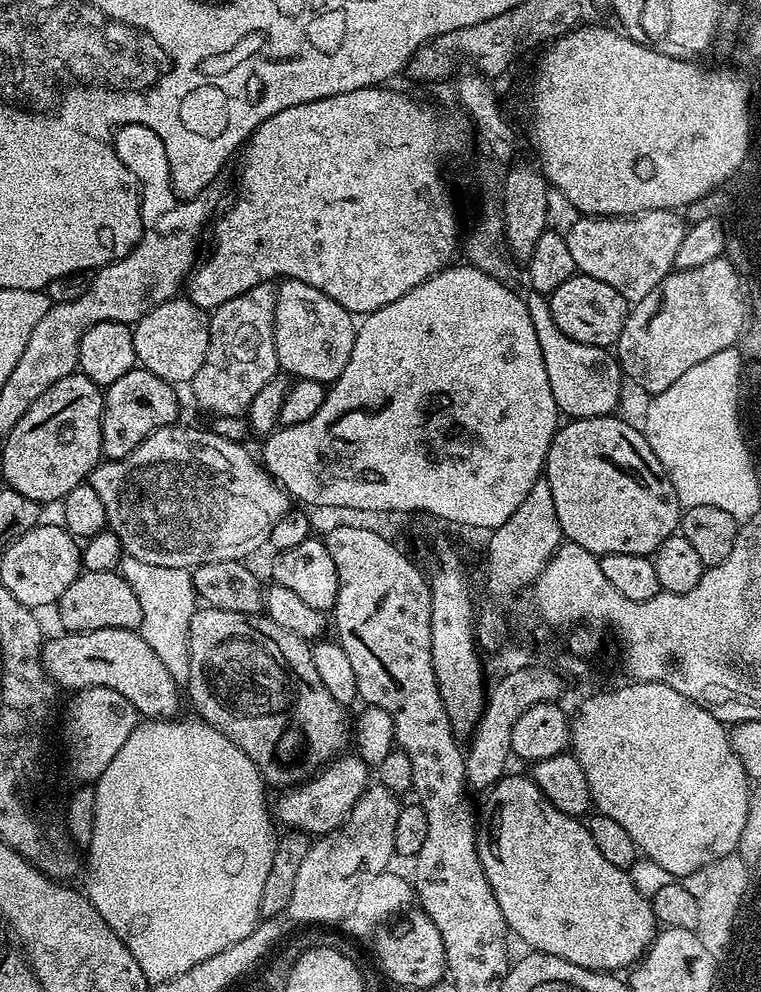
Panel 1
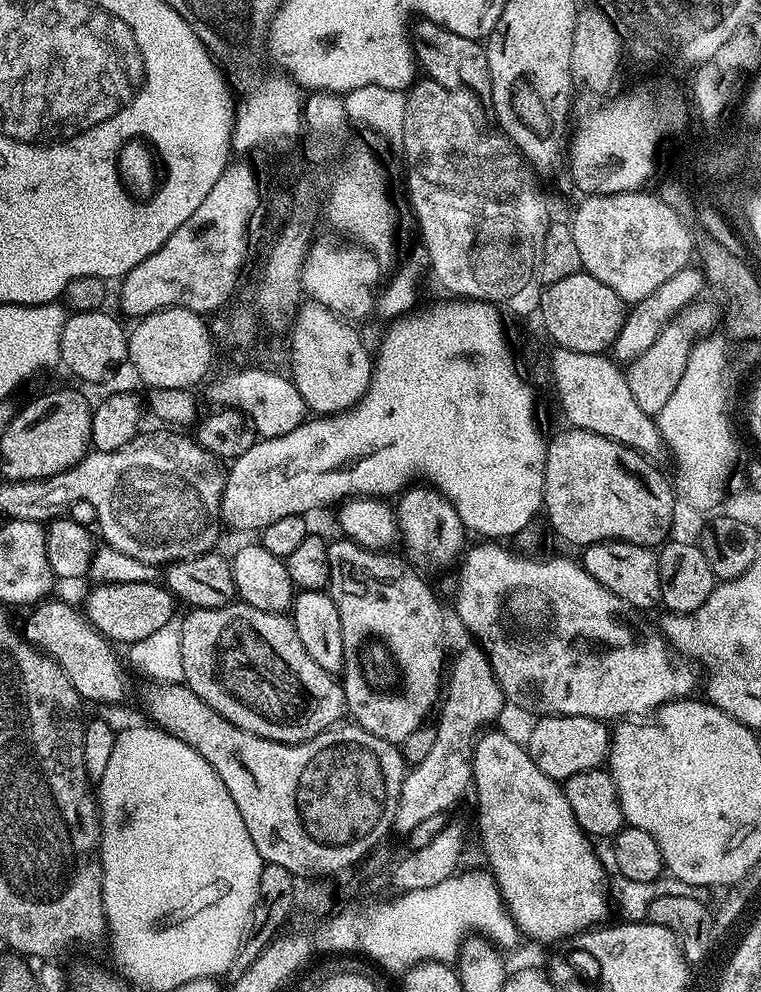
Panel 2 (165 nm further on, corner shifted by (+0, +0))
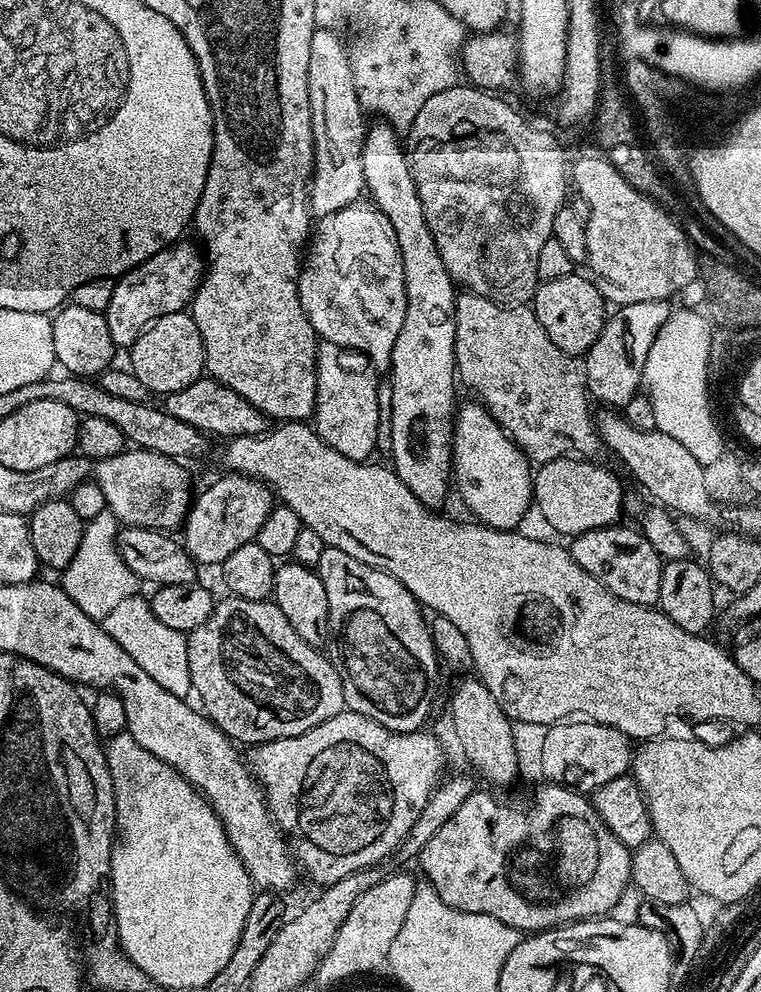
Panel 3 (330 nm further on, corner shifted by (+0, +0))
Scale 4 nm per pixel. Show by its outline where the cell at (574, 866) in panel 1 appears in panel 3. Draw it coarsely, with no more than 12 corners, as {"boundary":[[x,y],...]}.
{"boundary":[[479,678],[452,696],[452,728],[488,784],[520,772],[500,701]]}

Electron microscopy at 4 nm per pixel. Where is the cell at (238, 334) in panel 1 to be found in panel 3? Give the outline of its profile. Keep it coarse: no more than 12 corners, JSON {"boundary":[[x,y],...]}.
{"boundary":[[329,27],[310,38],[317,217],[365,191],[366,113],[349,49]]}

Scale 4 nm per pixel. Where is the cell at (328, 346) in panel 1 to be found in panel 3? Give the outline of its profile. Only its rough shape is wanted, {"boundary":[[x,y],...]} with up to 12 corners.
{"boundary":[[317,347],[314,427],[377,451],[380,381],[363,353]]}

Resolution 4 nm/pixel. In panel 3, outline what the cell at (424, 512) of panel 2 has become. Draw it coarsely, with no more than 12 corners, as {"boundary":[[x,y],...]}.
{"boundary":[[364,137],[367,195],[397,234],[391,467],[429,510],[454,480],[457,285],[401,137]]}

